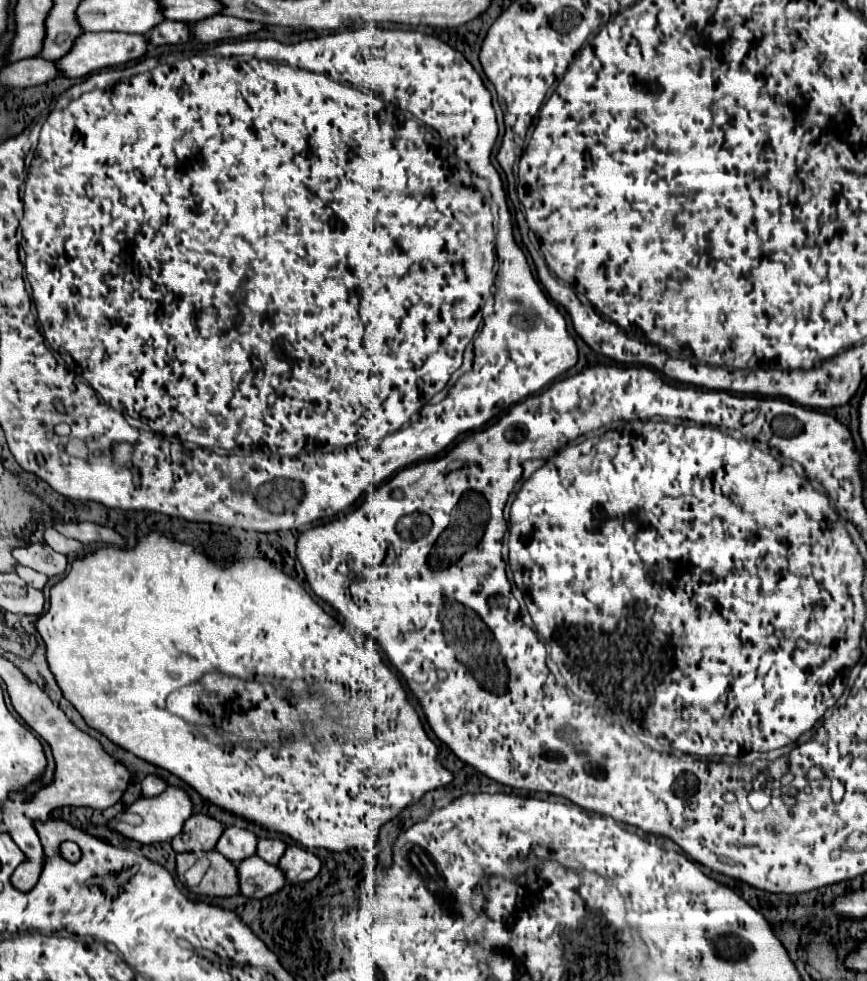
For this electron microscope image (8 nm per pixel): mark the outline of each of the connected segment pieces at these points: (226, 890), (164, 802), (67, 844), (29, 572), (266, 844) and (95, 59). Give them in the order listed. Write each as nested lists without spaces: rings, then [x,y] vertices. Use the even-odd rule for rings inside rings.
[[[212,849],[208,853],[200,853],[200,855],[206,855],[210,859],[210,869],[206,871],[200,885],[196,887],[196,893],[206,895],[206,897],[230,897],[230,895],[236,895],[240,891],[236,865],[232,861],[228,861],[216,849]]]
[[[170,785],[164,793],[156,797],[140,797],[122,815],[118,815],[110,823],[110,827],[138,843],[164,843],[172,841],[182,831],[182,825],[190,815],[192,815],[192,797],[182,787]]]
[[[64,841],[64,843],[60,845],[60,855],[62,855],[66,861],[76,863],[76,861],[80,861],[82,851],[80,851],[80,847],[78,847],[74,841]]]
[[[22,565],[16,567],[16,573],[18,573],[30,587],[34,587],[34,589],[44,589],[44,585],[46,585],[46,581],[48,581],[46,575],[42,575],[42,573],[34,571],[34,569],[22,567]]]
[[[264,837],[260,843],[258,843],[258,855],[268,861],[268,863],[278,863],[282,853],[286,849],[286,843],[278,837]]]
[[[84,33],[84,37],[80,37],[72,51],[58,59],[56,65],[60,65],[60,71],[64,77],[74,77],[74,79],[82,79],[86,75],[92,75],[96,71],[102,69],[110,69],[110,67],[120,67],[126,65],[130,61],[138,61],[148,53],[148,37],[146,35],[138,35],[138,33]]]

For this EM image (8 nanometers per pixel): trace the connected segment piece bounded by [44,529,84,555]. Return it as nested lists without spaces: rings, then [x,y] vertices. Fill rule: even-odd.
[[[46,529],[44,539],[46,539],[46,543],[48,543],[54,551],[64,553],[64,555],[66,555],[66,553],[82,553],[82,551],[84,551],[84,545],[82,545],[80,541],[68,539],[68,537],[64,537],[62,533],[58,533],[56,529]]]

